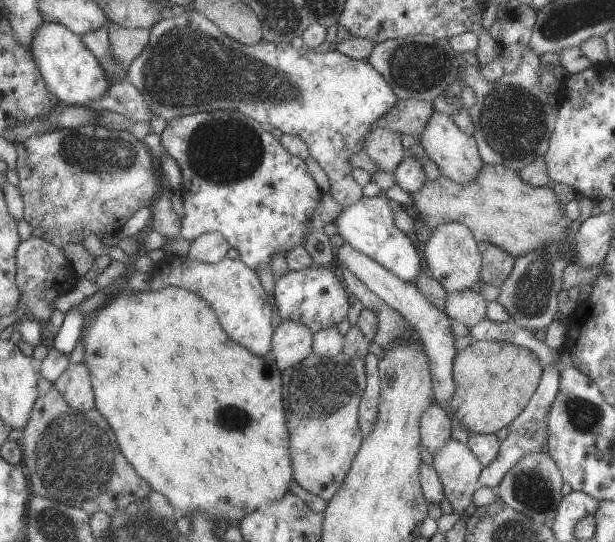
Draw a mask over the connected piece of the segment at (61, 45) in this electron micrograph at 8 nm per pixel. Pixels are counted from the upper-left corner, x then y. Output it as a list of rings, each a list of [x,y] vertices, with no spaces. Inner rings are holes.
[[[44,22],[34,37],[31,51],[48,83],[50,92],[69,105],[88,104],[105,96],[111,88],[105,67],[86,46],[83,38],[60,23]]]

